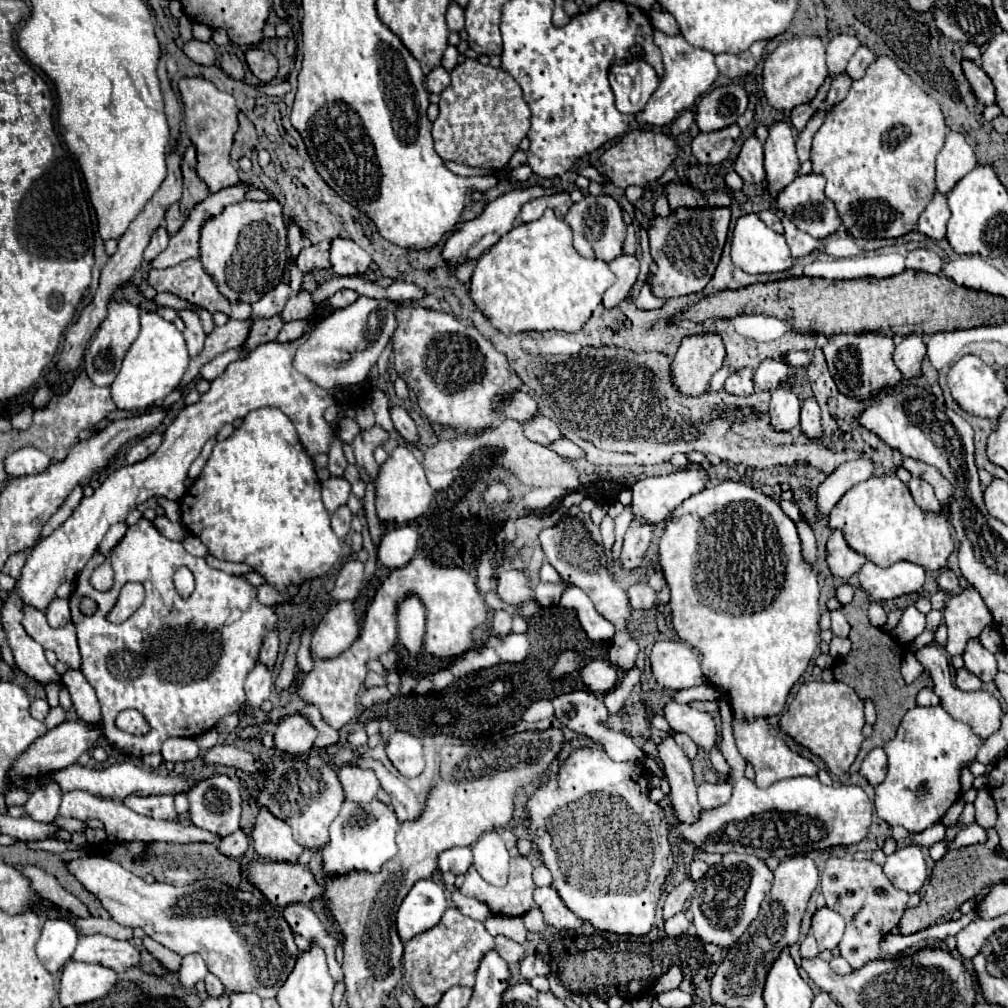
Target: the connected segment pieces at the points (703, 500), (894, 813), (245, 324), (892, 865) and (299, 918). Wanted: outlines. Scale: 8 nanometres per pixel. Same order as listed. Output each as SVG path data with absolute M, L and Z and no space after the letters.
M724 481L688 497L672 511L658 553L670 587L672 625L680 639L702 653L706 683L726 695L736 719L780 715L792 685L816 655L820 633L818 577L814 565L802 557L794 521L760 489Z
M942 705L910 709L892 741L884 745L888 755L888 775L876 787L874 807L888 825L900 825L908 833L922 833L940 823L944 813L960 799L962 769L976 761L984 739L974 729L954 719Z
M230 319L226 325L222 327L214 327L214 331L206 337L206 343L204 343L204 349L198 353L198 357L190 359L190 365L182 377L182 387L186 387L188 383L192 383L196 377L198 377L198 371L204 363L208 363L212 357L228 351L228 349L234 349L234 347L240 347L246 339L248 339L248 333L252 329L252 319L244 319L244 321L236 321L236 319Z
M906 845L888 855L884 863L884 873L892 879L894 887L908 893L918 893L926 883L926 861L918 845Z
M302 903L288 905L288 907L284 907L284 913L282 913L282 915L284 915L284 919L288 921L288 925L290 925L290 929L292 929L294 933L302 935L304 939L316 941L316 943L320 943L320 947L324 947L326 957L328 957L330 975L332 975L332 979L334 979L336 983L340 983L340 981L344 979L344 973L342 973L342 967L340 967L340 965L336 963L336 959L334 959L334 949L336 949L338 941L332 939L332 937L324 931L324 927L322 927L320 919L316 917L316 913L312 911L312 907L310 907L310 905L302 905Z

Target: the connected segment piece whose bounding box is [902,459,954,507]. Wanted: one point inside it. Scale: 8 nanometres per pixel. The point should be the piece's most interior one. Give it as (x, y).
(944, 491)

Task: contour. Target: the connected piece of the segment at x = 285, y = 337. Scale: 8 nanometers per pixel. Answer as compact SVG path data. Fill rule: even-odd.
M290 321L290 323L286 323L286 325L284 325L284 329L280 331L278 341L280 341L280 343L296 341L296 339L300 339L300 337L304 335L306 327L308 327L308 323L306 323L306 321Z

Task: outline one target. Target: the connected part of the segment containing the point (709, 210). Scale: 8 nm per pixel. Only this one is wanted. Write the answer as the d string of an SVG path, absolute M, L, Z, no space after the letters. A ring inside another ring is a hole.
M678 207L668 217L652 217L648 221L650 255L658 263L658 271L648 277L654 297L672 299L700 293L714 277L720 263L730 225L730 207Z

